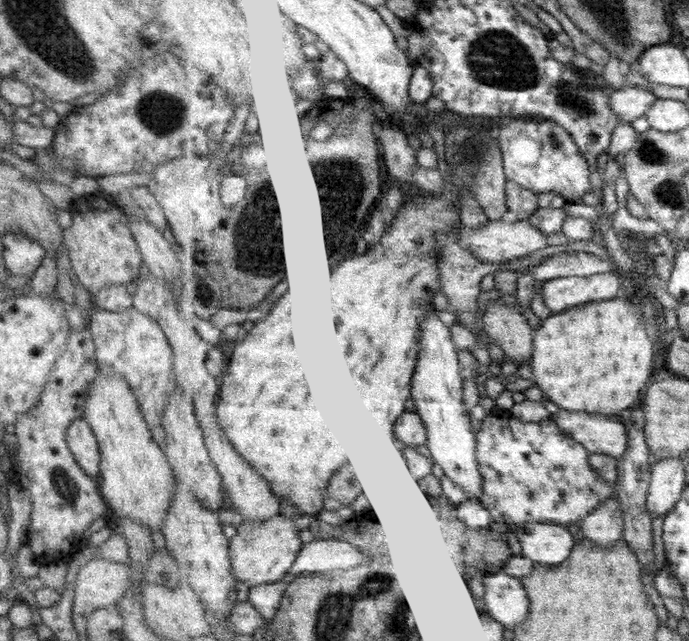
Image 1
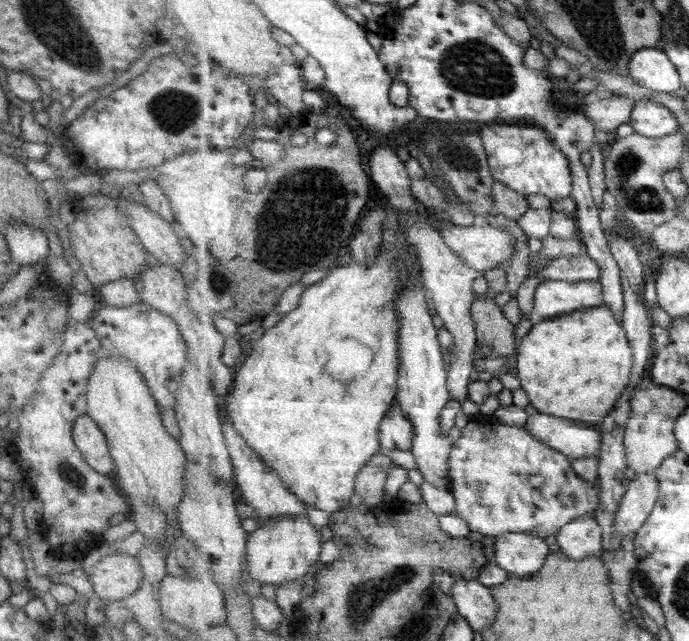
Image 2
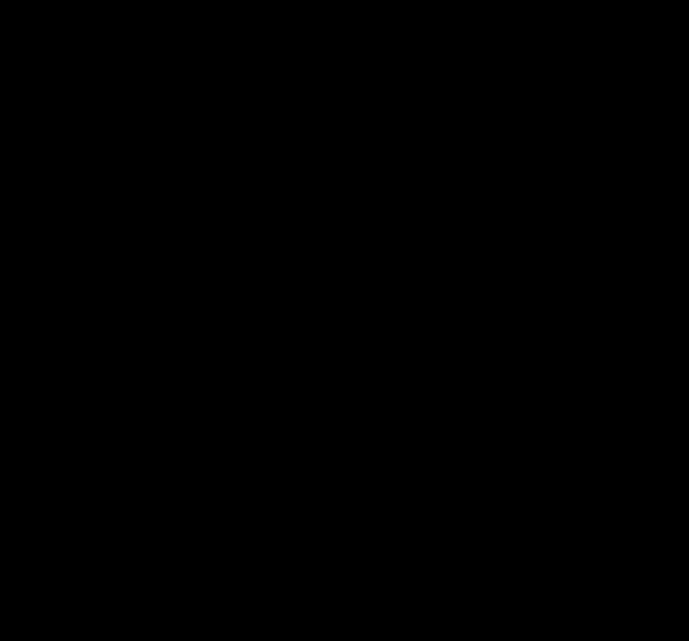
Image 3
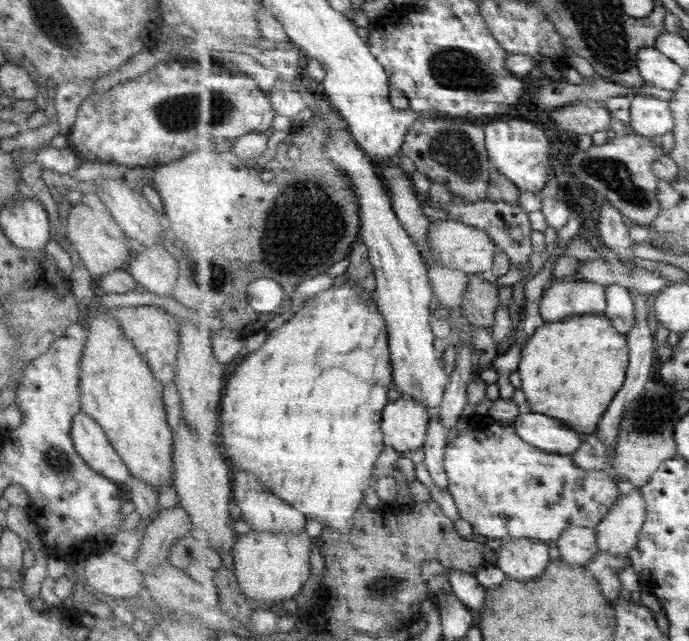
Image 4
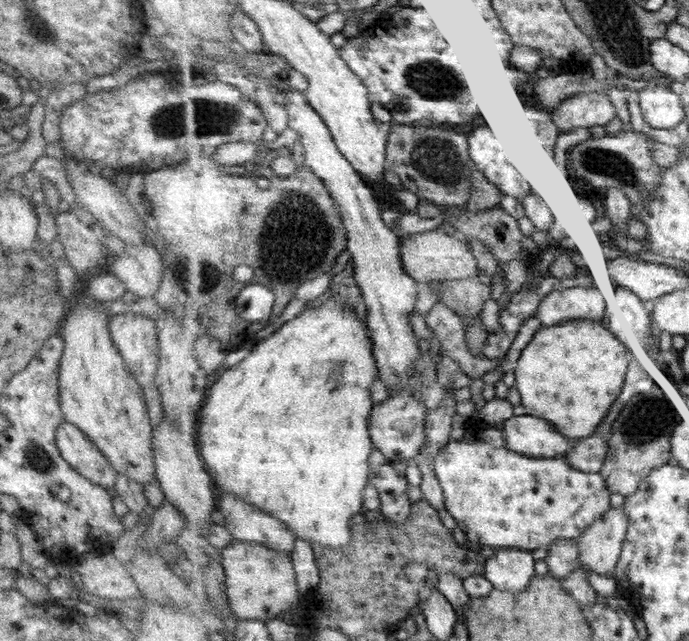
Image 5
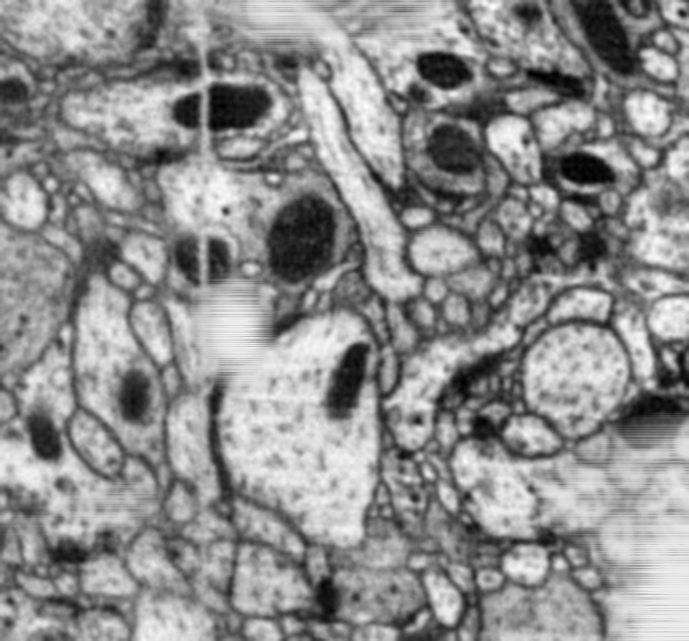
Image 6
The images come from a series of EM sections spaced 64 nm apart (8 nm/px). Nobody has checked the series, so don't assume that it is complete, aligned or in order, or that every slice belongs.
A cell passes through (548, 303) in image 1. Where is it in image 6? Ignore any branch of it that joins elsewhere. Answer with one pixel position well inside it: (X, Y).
(581, 304)

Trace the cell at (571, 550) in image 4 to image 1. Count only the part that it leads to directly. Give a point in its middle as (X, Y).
(606, 525)

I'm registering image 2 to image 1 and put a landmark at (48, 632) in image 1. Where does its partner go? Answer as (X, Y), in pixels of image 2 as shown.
(63, 627)

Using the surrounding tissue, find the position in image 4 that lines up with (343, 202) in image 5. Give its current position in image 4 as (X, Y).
(355, 195)

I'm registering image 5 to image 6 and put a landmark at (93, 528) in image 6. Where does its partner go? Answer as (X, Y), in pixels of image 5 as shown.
(88, 531)

